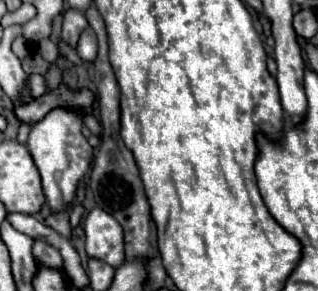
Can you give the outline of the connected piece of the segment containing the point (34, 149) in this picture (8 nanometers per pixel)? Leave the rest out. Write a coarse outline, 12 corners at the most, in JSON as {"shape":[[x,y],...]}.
{"shape":[[55,108],[27,148],[47,204],[63,210],[93,162],[83,116]]}

